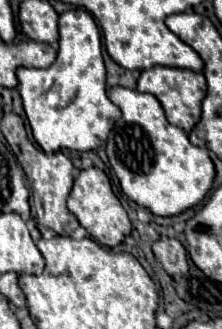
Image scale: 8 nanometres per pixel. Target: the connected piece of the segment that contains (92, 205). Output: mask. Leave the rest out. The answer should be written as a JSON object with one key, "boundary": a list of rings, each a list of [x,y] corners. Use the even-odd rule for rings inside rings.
{"boundary":[[[86,168],[74,180],[74,186],[68,196],[68,210],[78,218],[78,222],[90,232],[90,236],[102,246],[118,246],[130,234],[130,220],[120,200],[112,192],[110,180],[100,168]]]}

